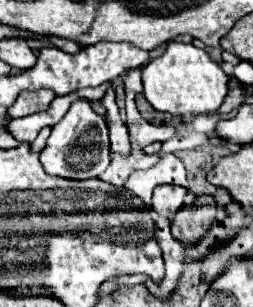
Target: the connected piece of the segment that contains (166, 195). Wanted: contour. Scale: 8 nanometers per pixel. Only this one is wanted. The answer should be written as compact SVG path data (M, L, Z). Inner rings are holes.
M156 186L152 196L152 208L160 216L172 220L176 210L186 204L186 194L188 190L184 186Z

